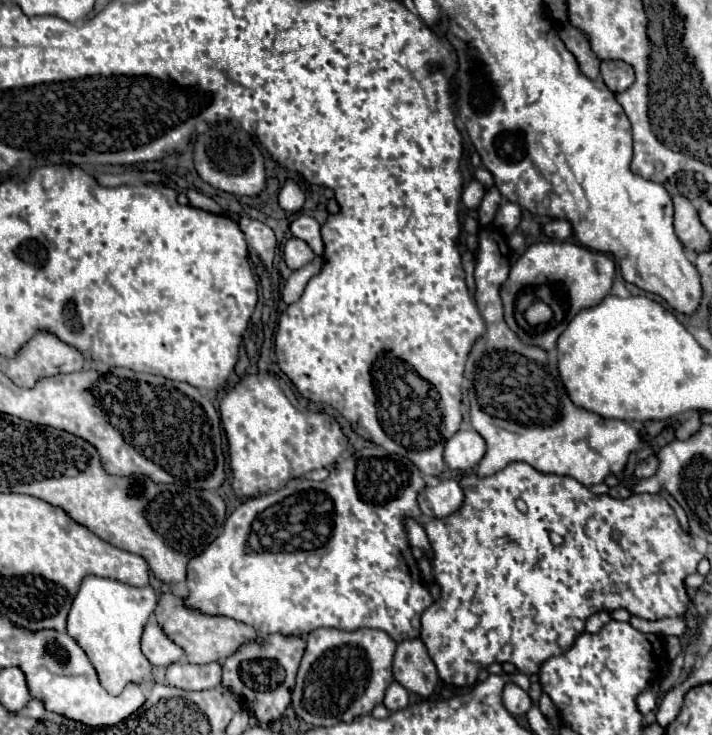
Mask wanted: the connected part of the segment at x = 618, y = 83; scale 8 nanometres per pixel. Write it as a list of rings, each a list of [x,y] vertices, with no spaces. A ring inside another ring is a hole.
[[[621,60],[601,62],[601,76],[603,76],[605,84],[609,86],[609,90],[613,90],[615,94],[627,90],[635,82],[633,66],[627,62],[621,62]]]

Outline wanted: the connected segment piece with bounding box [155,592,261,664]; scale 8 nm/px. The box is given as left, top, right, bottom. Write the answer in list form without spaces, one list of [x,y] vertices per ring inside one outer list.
[[[165,592],[159,596],[157,608],[155,608],[155,620],[161,626],[161,630],[167,634],[167,638],[173,640],[185,652],[189,664],[217,662],[217,660],[233,654],[233,650],[237,650],[237,646],[245,644],[247,640],[261,640],[259,634],[251,626],[245,626],[245,624],[225,618],[225,616],[203,614],[201,610],[185,606],[185,598],[175,596],[171,592]]]

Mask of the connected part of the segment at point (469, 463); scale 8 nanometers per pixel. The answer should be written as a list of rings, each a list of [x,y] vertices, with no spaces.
[[[459,430],[445,442],[445,462],[451,470],[469,470],[485,454],[485,440],[475,430]]]

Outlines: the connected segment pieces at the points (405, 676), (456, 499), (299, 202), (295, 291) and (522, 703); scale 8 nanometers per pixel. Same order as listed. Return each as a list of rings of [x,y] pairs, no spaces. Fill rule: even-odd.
[[[419,638],[397,644],[397,652],[393,658],[393,676],[409,692],[423,698],[433,694],[439,680],[437,668]]]
[[[441,480],[441,484],[437,488],[427,488],[423,494],[419,494],[419,506],[421,512],[429,518],[447,518],[453,512],[457,512],[463,504],[465,496],[463,490],[459,486],[459,482],[455,480]],[[433,504],[439,504],[437,508],[431,508]]]
[[[289,180],[279,192],[279,206],[285,212],[299,212],[303,208],[303,202],[305,202],[303,192],[299,190],[299,186],[293,180]]]
[[[315,256],[309,264],[293,270],[291,276],[285,280],[285,286],[283,286],[283,292],[281,292],[283,302],[285,304],[297,302],[301,298],[303,290],[305,290],[305,284],[309,282],[309,278],[313,278],[315,274],[319,274],[321,266],[323,266],[323,258],[321,256]]]
[[[507,682],[507,684],[505,684],[503,704],[505,704],[505,708],[507,708],[513,716],[521,716],[521,714],[525,714],[525,712],[533,706],[529,694],[527,694],[525,690],[521,690],[521,688],[519,688],[517,684],[513,684],[513,682]]]

